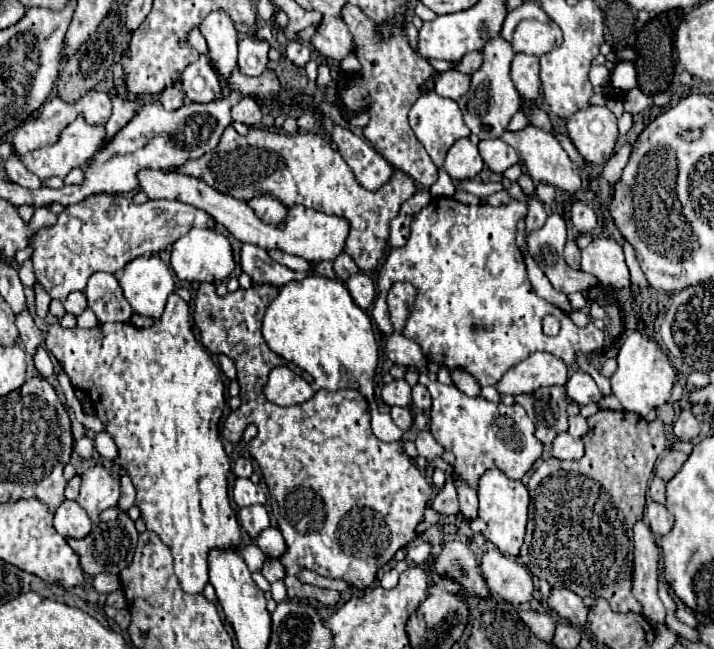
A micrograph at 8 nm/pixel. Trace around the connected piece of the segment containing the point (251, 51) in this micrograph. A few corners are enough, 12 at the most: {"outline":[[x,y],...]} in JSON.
{"outline":[[266,39],[238,41],[238,69],[258,77],[268,67]]}

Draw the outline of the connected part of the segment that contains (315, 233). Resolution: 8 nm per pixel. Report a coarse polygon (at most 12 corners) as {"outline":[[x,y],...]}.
{"outline":[[140,173],[148,199],[206,211],[242,243],[310,263],[334,261],[342,217],[302,205],[268,225],[202,179]]}

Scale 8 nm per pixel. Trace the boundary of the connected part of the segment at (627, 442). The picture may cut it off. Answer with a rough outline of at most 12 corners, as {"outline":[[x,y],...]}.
{"outline":[[600,409],[572,467],[528,481],[520,559],[642,613],[632,527],[662,421]]}

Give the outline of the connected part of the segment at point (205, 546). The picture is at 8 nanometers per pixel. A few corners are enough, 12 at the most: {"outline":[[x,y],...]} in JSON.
{"outline":[[176,291],[44,339],[186,593],[240,547],[220,369]]}

